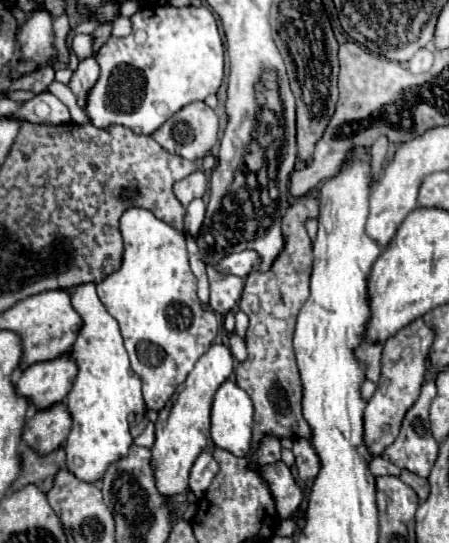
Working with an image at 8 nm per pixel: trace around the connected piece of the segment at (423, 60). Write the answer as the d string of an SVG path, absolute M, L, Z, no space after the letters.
M419 49L413 55L413 59L409 61L409 71L419 75L419 73L425 73L431 65L433 65L433 51L431 49Z

